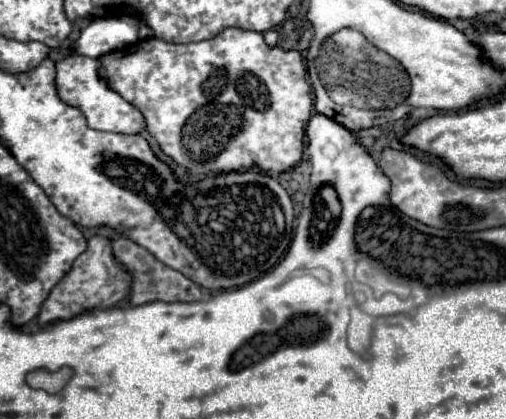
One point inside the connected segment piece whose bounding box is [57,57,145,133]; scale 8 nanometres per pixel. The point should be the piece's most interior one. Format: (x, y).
(79, 81)

